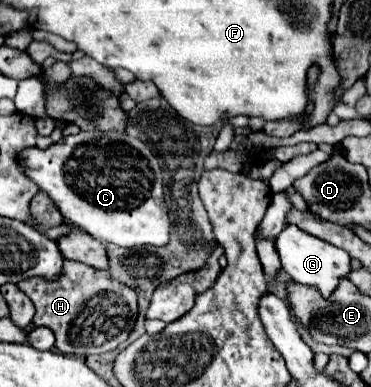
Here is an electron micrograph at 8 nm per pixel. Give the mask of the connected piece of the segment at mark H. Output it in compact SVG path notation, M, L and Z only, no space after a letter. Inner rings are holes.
M65 259L63 271L59 279L45 281L45 279L27 279L17 283L17 287L33 301L35 305L35 319L33 323L39 327L47 327L55 333L55 347L65 355L99 355L117 349L121 343L127 341L129 333L135 327L139 307L137 307L137 293L127 285L119 283L109 275L109 271L99 271L85 267L83 263L71 263ZM99 293L109 293L115 297L105 295L105 315L81 315L85 309L85 301ZM109 321L109 327L103 325Z

